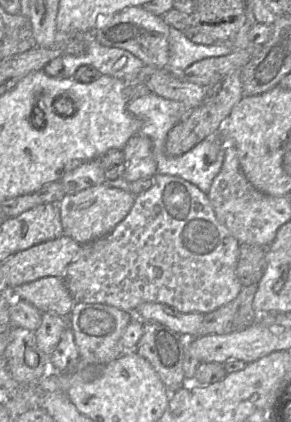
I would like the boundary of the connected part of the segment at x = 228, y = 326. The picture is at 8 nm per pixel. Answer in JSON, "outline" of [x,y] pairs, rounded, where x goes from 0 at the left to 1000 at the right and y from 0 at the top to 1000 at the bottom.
{"outline":[[[887,673],[835,678],[814,704],[742,735],[698,744],[680,796],[722,791],[787,791],[828,784],[887,758],[869,727],[873,699]]]}

